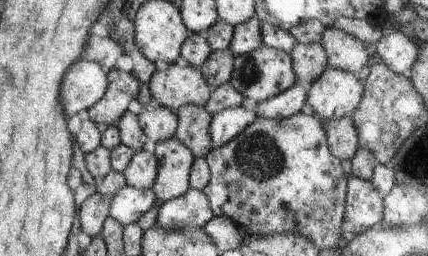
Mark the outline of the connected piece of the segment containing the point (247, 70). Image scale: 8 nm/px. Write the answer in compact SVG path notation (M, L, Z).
M262 44L256 51L251 51L248 55L235 56L234 71L232 71L229 82L244 97L254 99L256 103L262 103L290 89L296 80L291 54Z

